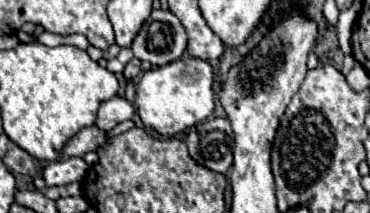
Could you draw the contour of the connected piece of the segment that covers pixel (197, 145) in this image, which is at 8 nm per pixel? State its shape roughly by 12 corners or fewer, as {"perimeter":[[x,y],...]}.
{"perimeter":[[197,125],[185,139],[191,157],[217,173],[233,163],[227,131]]}

